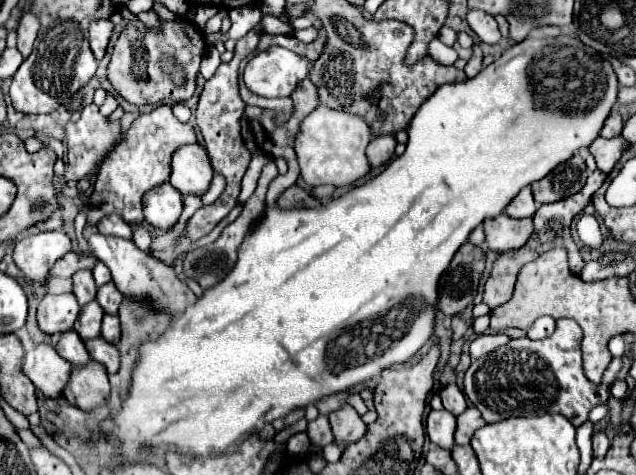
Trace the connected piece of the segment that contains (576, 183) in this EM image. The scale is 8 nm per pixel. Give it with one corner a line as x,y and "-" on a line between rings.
576,153
566,163
558,165
552,173
532,185
536,203
554,203
578,193
586,183
586,163

